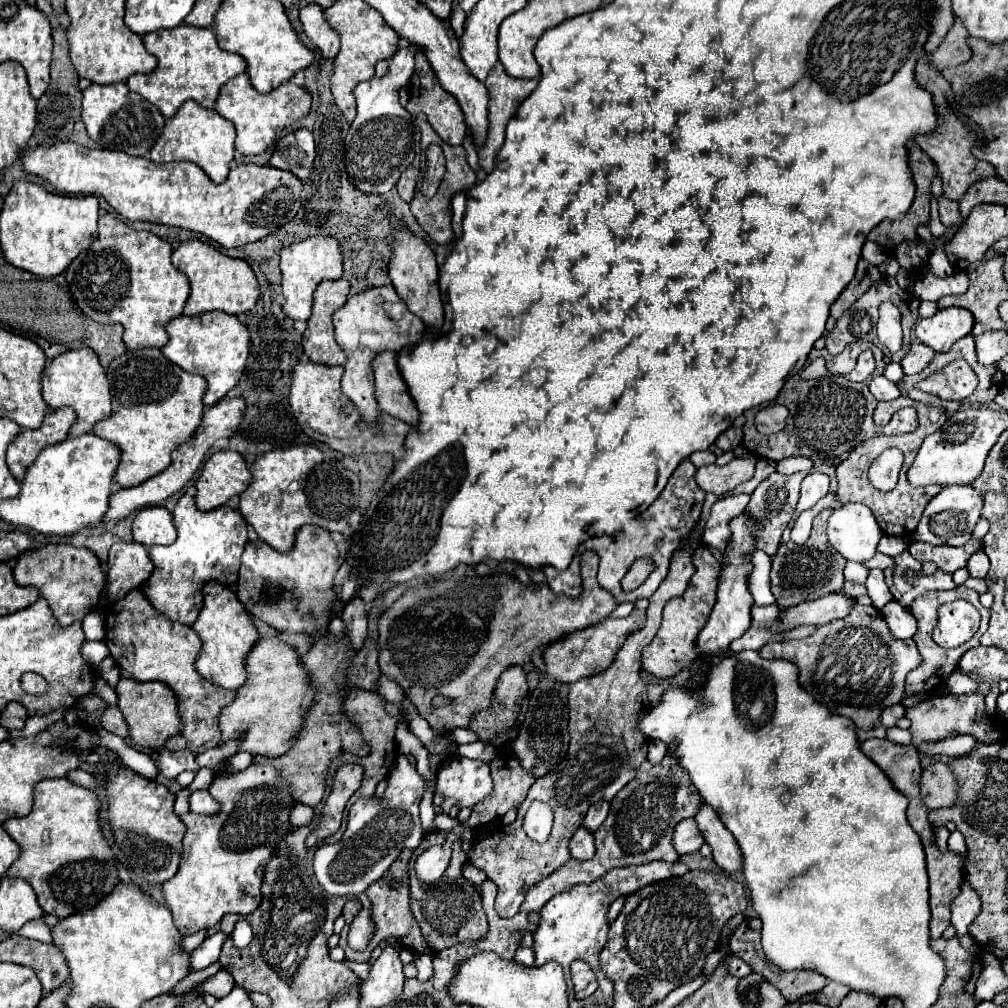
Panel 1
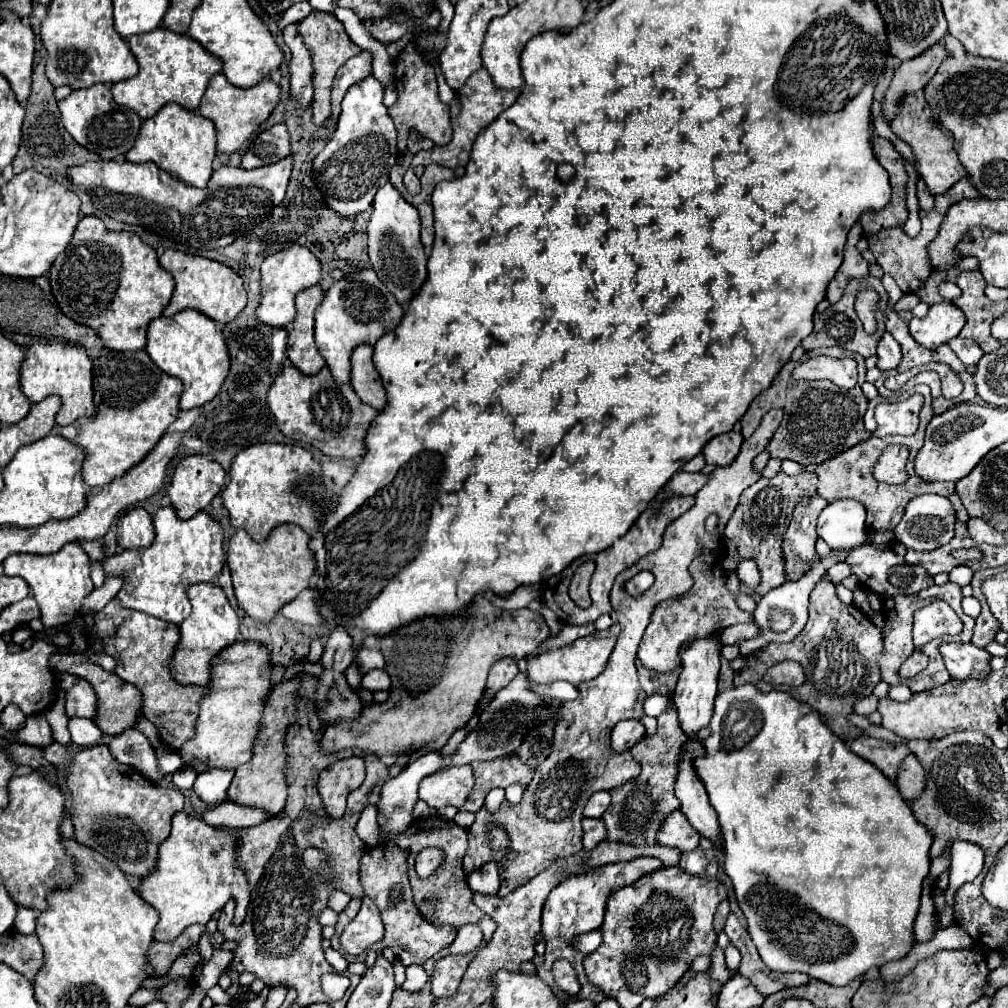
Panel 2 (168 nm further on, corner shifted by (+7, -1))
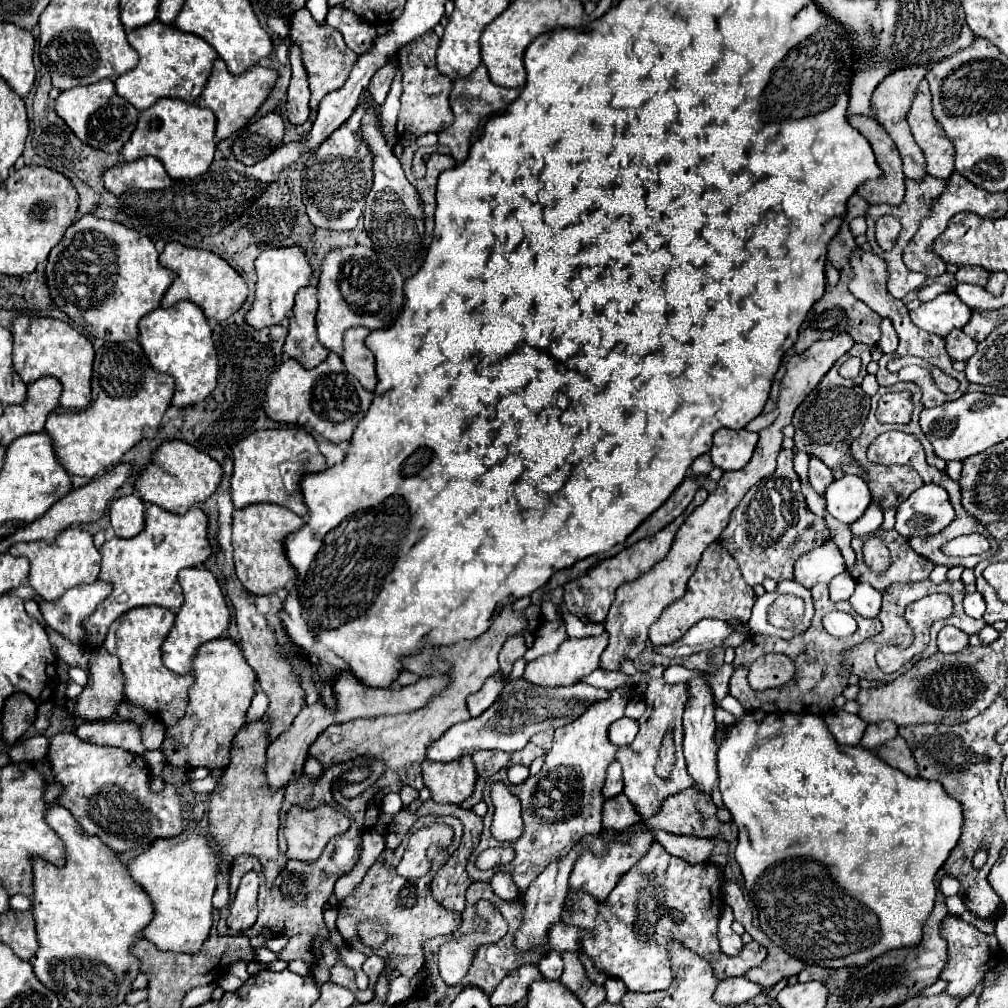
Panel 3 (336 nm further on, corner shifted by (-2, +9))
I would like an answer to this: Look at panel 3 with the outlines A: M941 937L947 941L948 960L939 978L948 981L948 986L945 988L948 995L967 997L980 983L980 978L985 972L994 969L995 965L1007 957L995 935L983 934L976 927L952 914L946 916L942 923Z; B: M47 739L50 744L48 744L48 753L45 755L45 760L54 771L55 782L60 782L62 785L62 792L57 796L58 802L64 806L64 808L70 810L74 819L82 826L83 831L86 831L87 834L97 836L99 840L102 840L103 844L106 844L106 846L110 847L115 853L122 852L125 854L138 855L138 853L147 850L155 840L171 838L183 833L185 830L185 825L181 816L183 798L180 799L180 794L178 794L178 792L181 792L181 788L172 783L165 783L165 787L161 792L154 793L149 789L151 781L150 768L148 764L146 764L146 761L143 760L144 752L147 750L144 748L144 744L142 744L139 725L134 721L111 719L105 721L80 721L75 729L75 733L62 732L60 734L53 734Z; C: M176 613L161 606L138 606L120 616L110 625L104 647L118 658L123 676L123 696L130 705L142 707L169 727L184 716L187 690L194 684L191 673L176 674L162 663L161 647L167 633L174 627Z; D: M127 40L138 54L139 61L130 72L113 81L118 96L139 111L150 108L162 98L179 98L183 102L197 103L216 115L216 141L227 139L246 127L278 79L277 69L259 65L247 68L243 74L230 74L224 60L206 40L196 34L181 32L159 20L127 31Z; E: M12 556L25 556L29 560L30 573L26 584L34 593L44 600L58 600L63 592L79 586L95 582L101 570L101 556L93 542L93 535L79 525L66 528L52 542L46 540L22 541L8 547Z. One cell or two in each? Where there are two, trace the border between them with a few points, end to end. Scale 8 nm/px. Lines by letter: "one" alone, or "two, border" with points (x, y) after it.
A: one
B: two, border (74, 733), (88, 742), (119, 746), (127, 751), (142, 755)
C: one
D: two, border (218, 56), (212, 62), (210, 73), (197, 97), (197, 102)
E: one

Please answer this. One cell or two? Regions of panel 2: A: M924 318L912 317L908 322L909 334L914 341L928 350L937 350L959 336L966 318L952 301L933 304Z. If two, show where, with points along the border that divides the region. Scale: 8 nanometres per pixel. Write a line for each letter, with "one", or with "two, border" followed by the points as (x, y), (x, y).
A: one

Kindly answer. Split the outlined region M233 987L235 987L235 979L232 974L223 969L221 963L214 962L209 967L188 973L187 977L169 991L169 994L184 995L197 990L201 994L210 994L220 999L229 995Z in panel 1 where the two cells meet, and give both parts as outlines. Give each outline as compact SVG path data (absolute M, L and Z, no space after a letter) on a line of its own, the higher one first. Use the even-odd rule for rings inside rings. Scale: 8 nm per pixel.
M214 962L209 967L199 969L199 971L191 971L187 977L179 981L179 984L175 985L175 988L169 991L169 994L174 996L184 995L187 992L194 991L197 986L205 983L209 977L216 975L220 969L223 969L221 963Z
M220 969L216 975L209 977L205 983L197 986L195 990L201 994L210 994L218 999L226 997L235 987L235 979L225 969Z

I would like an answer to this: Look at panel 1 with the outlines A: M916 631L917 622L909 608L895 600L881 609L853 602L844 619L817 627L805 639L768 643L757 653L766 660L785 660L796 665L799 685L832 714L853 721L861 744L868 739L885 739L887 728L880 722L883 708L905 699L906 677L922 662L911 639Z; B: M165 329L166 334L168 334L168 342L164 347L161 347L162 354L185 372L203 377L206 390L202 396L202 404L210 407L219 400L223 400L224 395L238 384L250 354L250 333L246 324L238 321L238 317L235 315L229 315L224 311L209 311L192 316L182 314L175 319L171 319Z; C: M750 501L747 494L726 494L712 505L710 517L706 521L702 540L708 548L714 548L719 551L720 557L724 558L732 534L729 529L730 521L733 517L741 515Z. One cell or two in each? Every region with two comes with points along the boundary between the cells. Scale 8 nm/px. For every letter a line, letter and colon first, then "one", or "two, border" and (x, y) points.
A: two, border (880, 609), (879, 613), (893, 637), (897, 639), (910, 638)
B: one
C: one

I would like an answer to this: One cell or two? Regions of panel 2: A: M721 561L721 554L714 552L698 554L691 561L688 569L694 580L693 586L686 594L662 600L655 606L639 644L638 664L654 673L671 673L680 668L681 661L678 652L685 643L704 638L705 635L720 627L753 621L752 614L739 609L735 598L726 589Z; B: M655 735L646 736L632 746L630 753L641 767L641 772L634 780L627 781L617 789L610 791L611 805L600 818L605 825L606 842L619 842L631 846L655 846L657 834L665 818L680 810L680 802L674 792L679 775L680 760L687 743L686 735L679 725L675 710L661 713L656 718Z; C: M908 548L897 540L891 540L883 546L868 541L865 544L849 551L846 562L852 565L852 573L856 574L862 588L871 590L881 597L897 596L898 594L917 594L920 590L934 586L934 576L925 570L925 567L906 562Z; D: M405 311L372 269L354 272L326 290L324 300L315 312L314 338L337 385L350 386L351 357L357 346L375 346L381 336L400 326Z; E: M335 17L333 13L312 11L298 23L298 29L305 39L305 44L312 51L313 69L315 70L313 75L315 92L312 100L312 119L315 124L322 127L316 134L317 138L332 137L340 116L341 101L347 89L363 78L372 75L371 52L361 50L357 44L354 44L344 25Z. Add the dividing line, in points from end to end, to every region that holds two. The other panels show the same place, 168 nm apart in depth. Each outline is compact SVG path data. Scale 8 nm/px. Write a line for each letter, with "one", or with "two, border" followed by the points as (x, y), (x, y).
A: one
B: one
C: one
D: one
E: two, border (362, 51), (353, 55), (336, 72), (331, 86), (331, 117), (328, 123), (322, 127)

